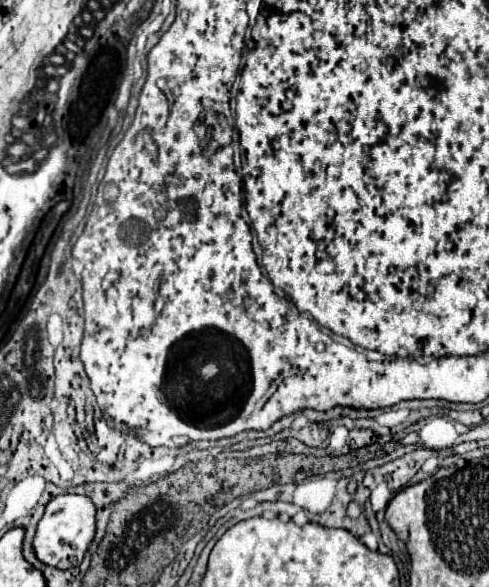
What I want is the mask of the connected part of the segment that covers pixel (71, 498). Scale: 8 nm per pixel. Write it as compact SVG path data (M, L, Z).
M60 494L60 496L52 498L46 506L42 520L38 522L36 536L32 540L36 558L40 562L44 562L48 566L56 566L56 568L78 566L84 558L84 552L86 552L90 540L94 538L94 530L96 530L94 514L96 514L96 508L86 496Z

